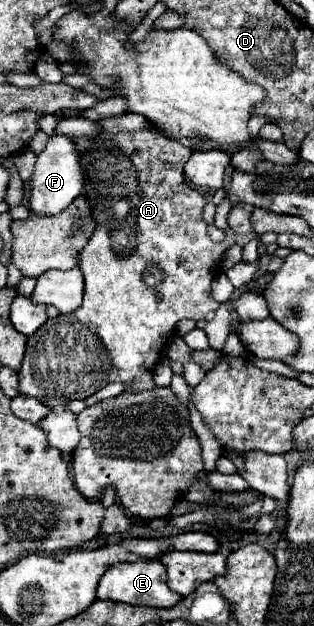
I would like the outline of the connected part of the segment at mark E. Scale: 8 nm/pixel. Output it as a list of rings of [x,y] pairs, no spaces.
[[[160,560],[120,562],[110,566],[102,576],[96,594],[100,600],[114,600],[114,602],[126,602],[134,606],[152,606],[152,608],[174,608],[182,600],[178,592],[172,592],[166,586],[166,568]]]

